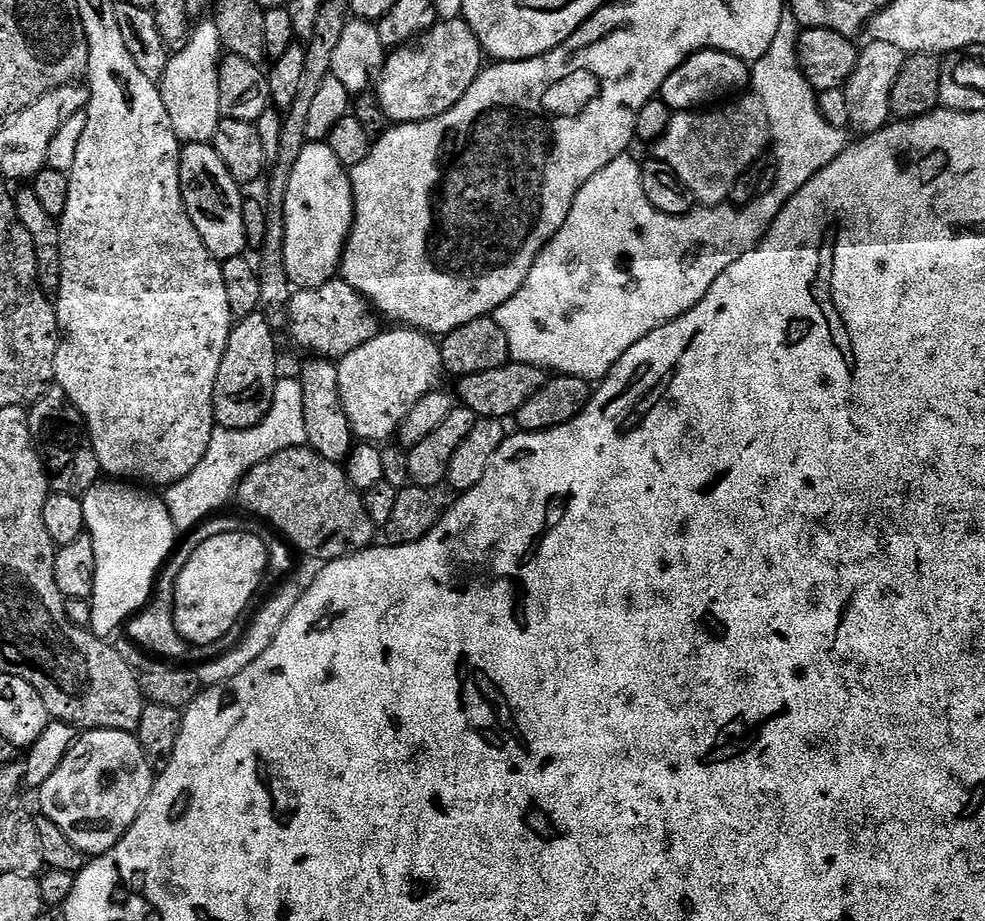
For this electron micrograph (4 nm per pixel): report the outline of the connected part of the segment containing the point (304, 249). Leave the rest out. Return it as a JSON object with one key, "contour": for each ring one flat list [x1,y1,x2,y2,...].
{"contour":[[327,142,305,143,302,154,298,154,298,162,294,162,292,167,284,199,284,265,289,280,297,289,317,288,339,273,353,217,352,177,349,169,338,162,338,157,334,150,330,150]]}

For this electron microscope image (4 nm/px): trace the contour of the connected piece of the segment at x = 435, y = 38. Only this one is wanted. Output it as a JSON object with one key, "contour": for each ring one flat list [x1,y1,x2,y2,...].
{"contour":[[440,20,429,32,385,55,374,91,393,125,417,124,452,109,480,77,483,60,486,53,467,20]]}

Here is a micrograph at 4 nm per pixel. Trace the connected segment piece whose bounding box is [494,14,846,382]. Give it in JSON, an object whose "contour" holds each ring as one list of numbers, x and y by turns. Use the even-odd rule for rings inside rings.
{"contour":[[786,14,778,26,778,34,774,34,774,42,770,42,770,50,766,50,764,56,755,60,750,68,751,87,756,87,753,88,755,95,759,96,760,101,766,106,768,117,774,122,796,120,796,136,777,135,775,137,774,152,776,148,776,157,774,157,774,163,776,166,776,180,772,183,771,188,761,191,753,199,752,203,743,206,700,206,684,216,667,216,659,212,646,198,646,194,642,190,640,164,637,161,632,161,631,155,619,156,614,162,610,162,605,168,598,170,598,174,594,174,594,178,587,180,578,190,578,194,574,198,574,206,570,206,570,214,566,218,566,222,558,230,558,234,554,234,552,241,540,251,534,266,530,270,530,274,526,278,526,282,522,282,518,294,514,294,514,298,510,298,494,313,498,326,502,326,502,334,506,334,508,355,515,363,538,366,552,374,573,376,589,382,603,380,608,375,608,371,616,365,618,358,622,358,622,354,626,354,626,350,630,350,630,346,634,346,634,342,646,338,646,334,666,326,671,320,677,320,679,316,692,309,704,297,706,290,710,290,710,286,718,278,718,274,722,274,722,270,726,270,726,266,738,262,738,258,742,258,742,254,746,254,763,240,766,226,775,222,776,215,780,213,786,201,794,194,798,194,798,190,802,190,802,186,806,186,806,182,810,182,810,178,814,178,814,174,818,174,826,166,830,166,830,162,834,162,834,158,838,158,838,154,844,152,846,147,846,139,844,140,845,129,830,126,830,122,820,112,816,89,808,84,807,78,800,70,800,58,796,54,796,44,799,40,800,32,798,31,796,20,791,14]]}

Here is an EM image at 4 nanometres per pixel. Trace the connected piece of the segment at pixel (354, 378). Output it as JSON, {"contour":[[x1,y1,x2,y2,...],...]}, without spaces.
{"contour":[[392,326,387,330,381,330,376,337,370,342,366,342,362,346,358,346,358,350,354,350,350,354,346,354,336,364,338,370,338,390,342,394,342,406,346,410,346,418,350,422,352,427,353,437,360,442,380,442,378,440,386,440,382,442,388,442,388,440,397,435,400,430,400,423,406,418,406,414,410,414,410,410,414,410,414,406,418,406,418,398,422,398,427,392,433,391,437,387,436,384,442,377,442,365,440,362,440,346,435,339,429,338,425,333,418,332,414,328,406,328,403,326]]}

